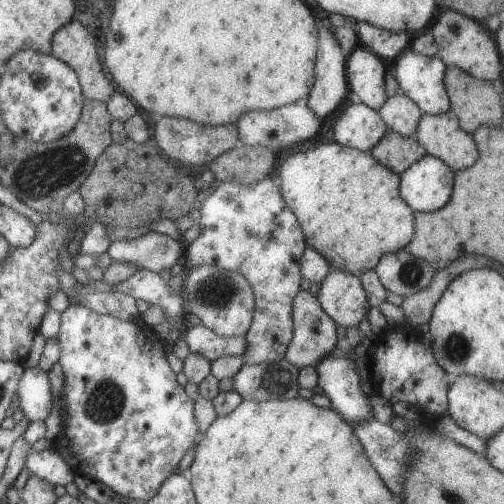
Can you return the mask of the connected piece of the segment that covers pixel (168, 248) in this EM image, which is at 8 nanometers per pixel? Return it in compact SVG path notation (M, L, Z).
M152 230L125 241L114 241L107 252L114 262L133 264L155 273L172 268L185 258L185 243Z

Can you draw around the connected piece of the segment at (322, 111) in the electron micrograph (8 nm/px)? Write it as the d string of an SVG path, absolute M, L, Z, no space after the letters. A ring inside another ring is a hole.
M319 20L317 24L319 41L315 60L315 83L308 96L307 105L320 120L324 120L328 114L332 114L334 110L338 110L344 104L344 100L348 99L350 88L346 74L347 56L341 49L332 26L326 20Z

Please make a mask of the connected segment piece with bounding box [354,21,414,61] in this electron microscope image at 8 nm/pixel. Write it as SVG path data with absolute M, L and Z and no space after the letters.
M357 21L354 30L360 44L374 51L380 58L393 61L409 48L414 36L408 31L390 32L364 21Z

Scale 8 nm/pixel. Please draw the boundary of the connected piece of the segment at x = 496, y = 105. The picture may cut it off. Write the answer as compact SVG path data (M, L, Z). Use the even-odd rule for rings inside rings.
M447 66L444 82L451 100L451 110L458 117L462 130L473 134L479 126L501 126L503 121L502 93L494 89L492 81L480 80L470 76L461 68Z

